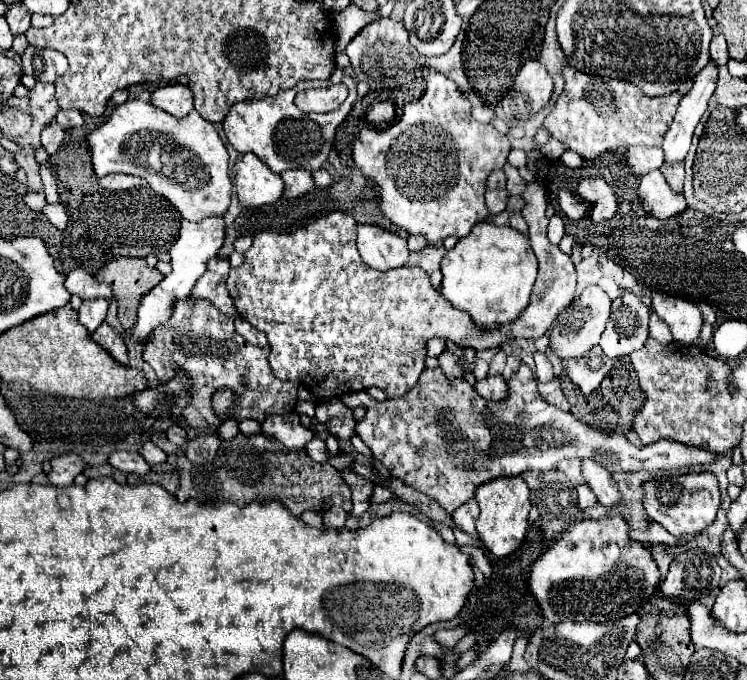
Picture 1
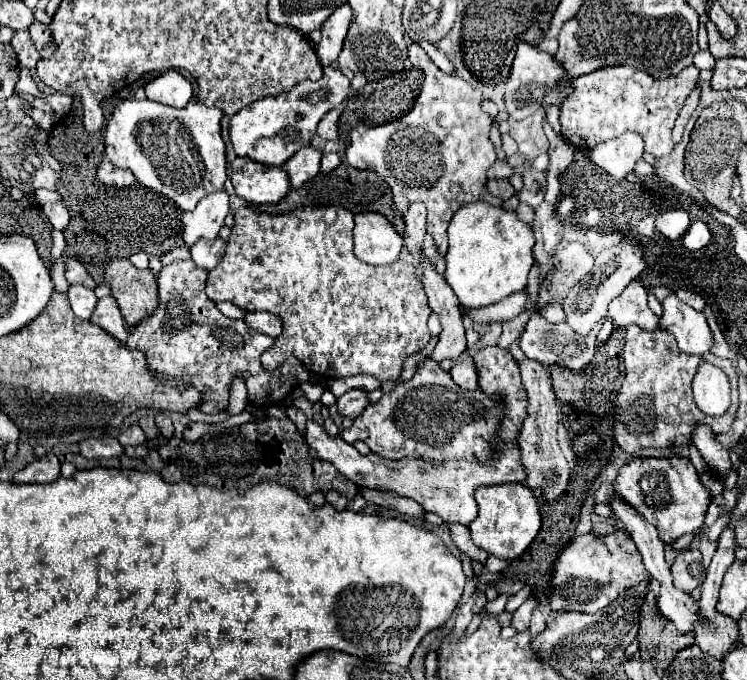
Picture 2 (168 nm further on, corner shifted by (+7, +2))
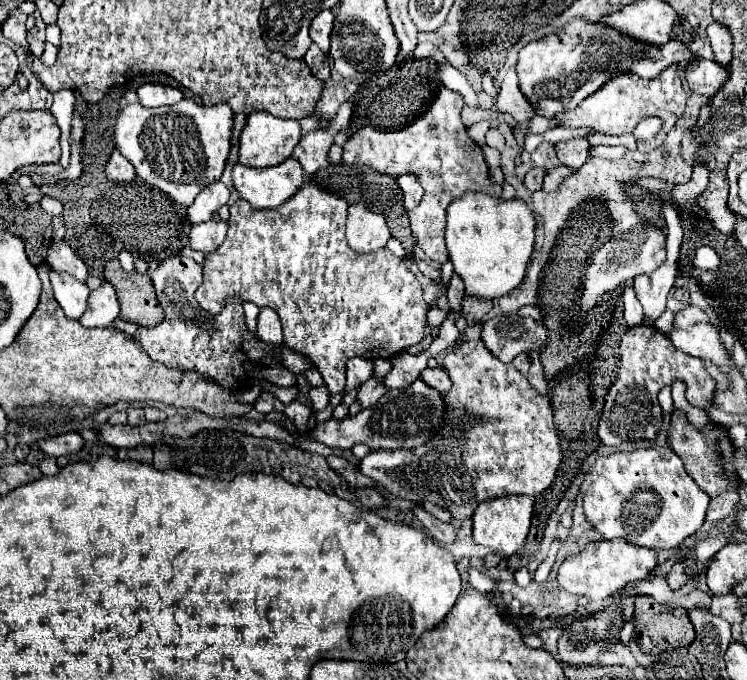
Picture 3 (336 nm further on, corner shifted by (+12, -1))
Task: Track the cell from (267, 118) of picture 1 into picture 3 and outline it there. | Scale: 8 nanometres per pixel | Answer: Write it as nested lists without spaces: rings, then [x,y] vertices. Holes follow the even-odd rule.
[[[252,112],[240,136],[240,164],[252,168],[278,166],[292,154],[300,138],[302,138],[302,130],[298,120],[282,120],[282,118],[274,118],[268,112]]]

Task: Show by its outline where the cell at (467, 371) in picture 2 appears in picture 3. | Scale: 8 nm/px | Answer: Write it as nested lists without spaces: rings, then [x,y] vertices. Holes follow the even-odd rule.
[[[438,366],[438,368],[424,368],[422,372],[420,372],[420,378],[426,382],[426,384],[430,384],[432,388],[436,388],[438,392],[446,392],[450,386],[452,386],[452,382],[450,382],[450,378],[448,378],[448,374]]]

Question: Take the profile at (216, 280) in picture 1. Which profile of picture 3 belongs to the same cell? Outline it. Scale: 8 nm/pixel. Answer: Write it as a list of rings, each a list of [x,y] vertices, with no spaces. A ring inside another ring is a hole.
[[[206,220],[204,224],[196,224],[190,232],[190,246],[200,252],[214,252],[222,240],[226,238],[228,220]]]

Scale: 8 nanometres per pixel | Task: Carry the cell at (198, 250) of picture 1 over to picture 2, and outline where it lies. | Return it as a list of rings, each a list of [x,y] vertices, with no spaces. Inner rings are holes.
[[[225,191],[211,193],[203,197],[195,211],[183,215],[183,247],[191,249],[195,241],[217,239],[219,229],[223,227],[223,219],[229,213],[229,195]]]

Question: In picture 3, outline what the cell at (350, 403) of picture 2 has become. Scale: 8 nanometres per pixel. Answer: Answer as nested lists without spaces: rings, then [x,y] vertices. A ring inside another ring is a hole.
[[[372,376],[368,382],[364,382],[358,390],[358,400],[362,404],[362,408],[372,408],[372,404],[376,404],[384,394],[388,392],[388,388],[384,386],[384,378]]]

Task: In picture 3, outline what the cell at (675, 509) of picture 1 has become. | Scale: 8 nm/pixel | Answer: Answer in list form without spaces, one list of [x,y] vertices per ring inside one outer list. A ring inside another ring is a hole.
[[[650,446],[634,452],[616,452],[610,456],[598,458],[586,472],[580,494],[584,500],[584,516],[602,538],[624,538],[628,544],[646,546],[646,548],[678,548],[688,536],[692,536],[706,518],[708,494],[684,472],[682,460],[668,446]]]

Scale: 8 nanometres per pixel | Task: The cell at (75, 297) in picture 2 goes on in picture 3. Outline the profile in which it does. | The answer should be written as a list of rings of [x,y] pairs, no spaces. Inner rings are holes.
[[[54,270],[50,272],[50,282],[54,288],[54,296],[62,306],[62,310],[66,312],[66,316],[78,320],[88,306],[90,296],[88,286],[68,272],[54,272]]]

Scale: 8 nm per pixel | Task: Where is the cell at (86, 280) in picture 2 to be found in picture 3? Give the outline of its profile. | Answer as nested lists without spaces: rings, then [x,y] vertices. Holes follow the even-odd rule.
[[[58,240],[58,242],[54,242],[54,244],[48,248],[46,262],[48,262],[54,270],[70,272],[70,274],[76,276],[78,280],[86,282],[86,276],[88,276],[86,264],[74,254],[74,250],[72,250],[64,240]]]

